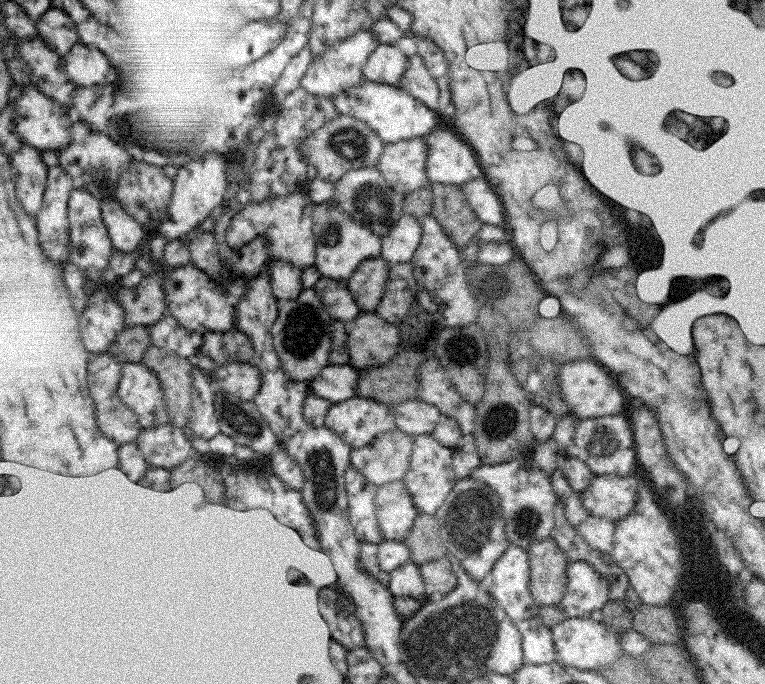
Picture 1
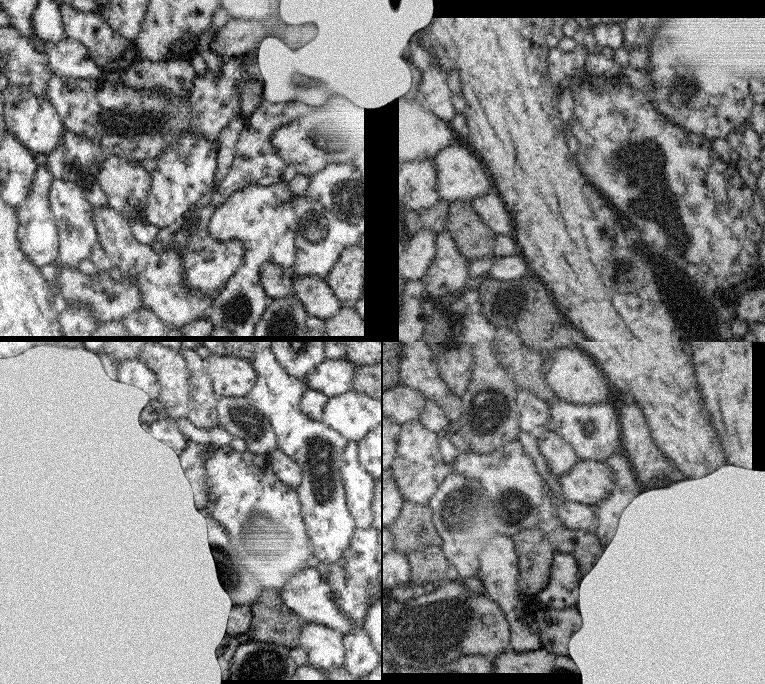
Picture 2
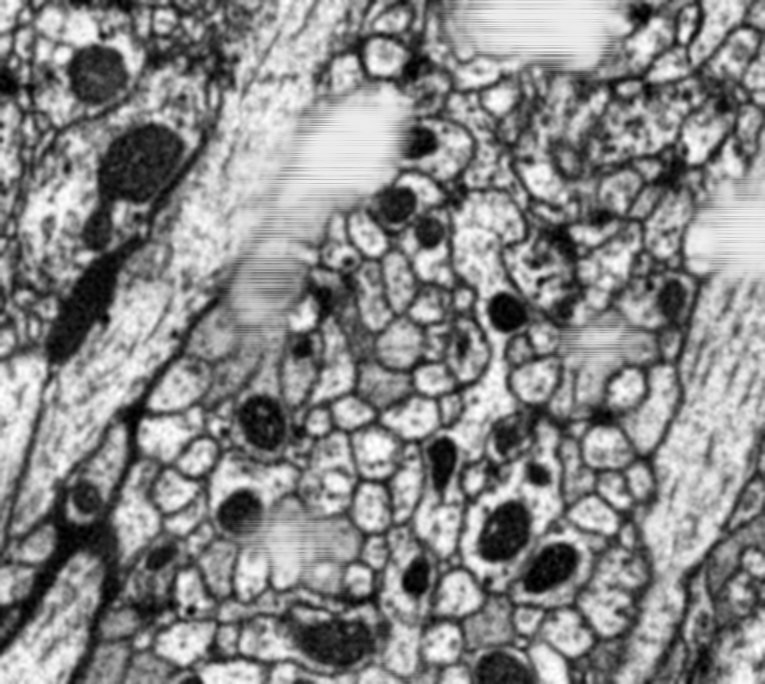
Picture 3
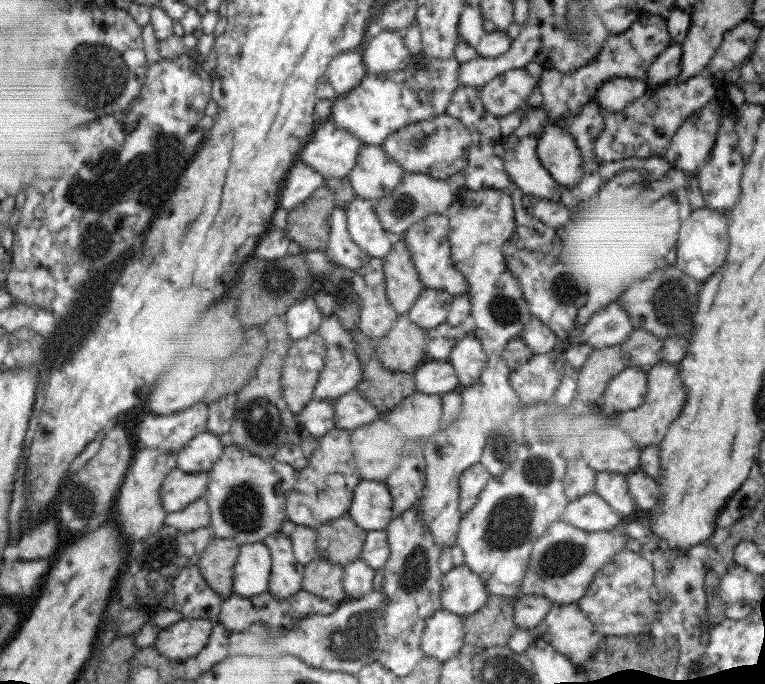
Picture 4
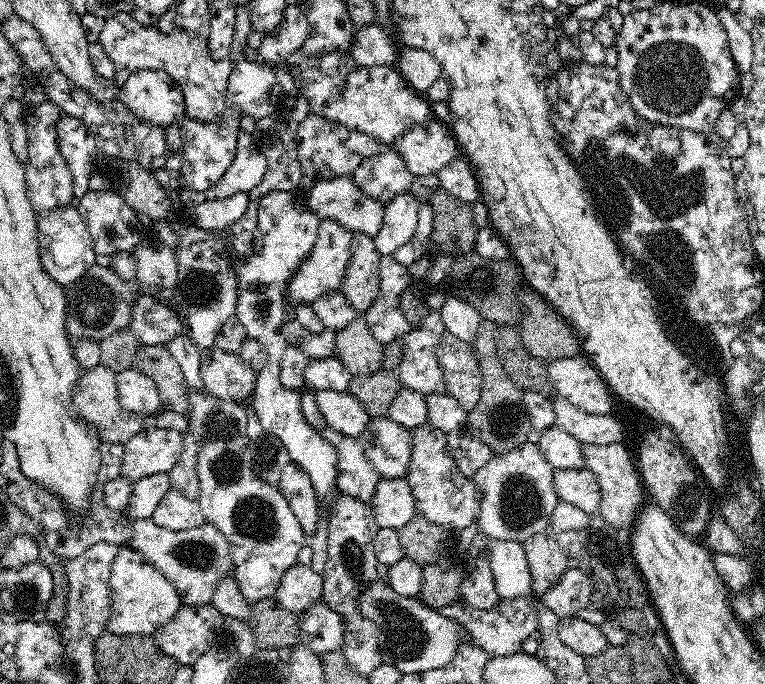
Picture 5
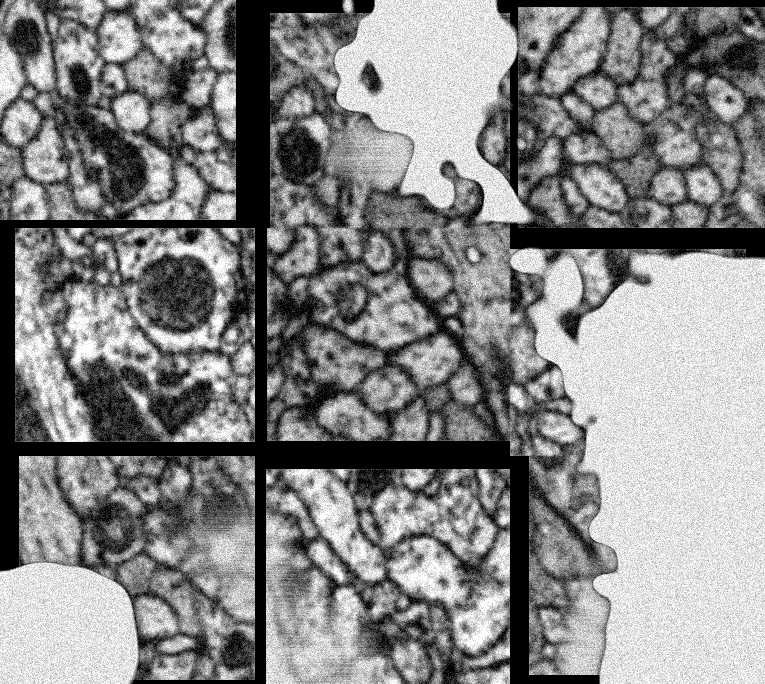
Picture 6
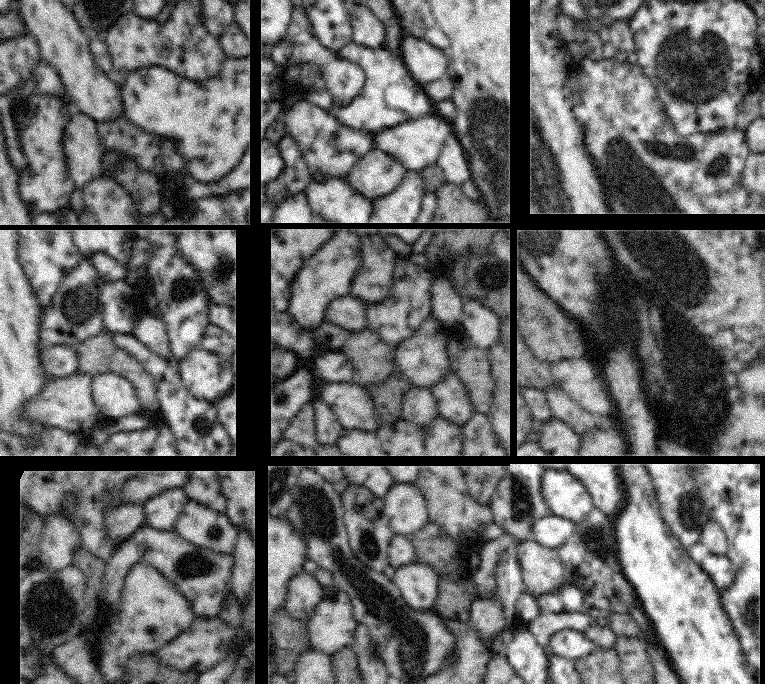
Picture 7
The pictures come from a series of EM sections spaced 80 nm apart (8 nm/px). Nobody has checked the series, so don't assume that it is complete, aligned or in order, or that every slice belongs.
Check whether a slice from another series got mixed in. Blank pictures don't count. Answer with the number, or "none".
none

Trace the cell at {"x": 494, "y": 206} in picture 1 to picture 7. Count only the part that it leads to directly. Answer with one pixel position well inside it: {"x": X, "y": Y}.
{"x": 453, "y": 160}

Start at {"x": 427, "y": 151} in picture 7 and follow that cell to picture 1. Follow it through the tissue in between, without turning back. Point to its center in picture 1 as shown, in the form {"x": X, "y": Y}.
{"x": 451, "y": 161}

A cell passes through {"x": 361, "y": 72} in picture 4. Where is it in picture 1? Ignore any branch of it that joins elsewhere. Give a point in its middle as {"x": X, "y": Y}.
{"x": 417, "y": 81}

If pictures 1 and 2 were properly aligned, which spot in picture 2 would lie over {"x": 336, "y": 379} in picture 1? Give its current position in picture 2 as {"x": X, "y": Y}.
{"x": 334, "y": 374}

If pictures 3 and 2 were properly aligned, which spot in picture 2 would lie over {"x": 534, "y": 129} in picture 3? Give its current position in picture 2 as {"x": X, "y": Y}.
{"x": 211, "y": 123}

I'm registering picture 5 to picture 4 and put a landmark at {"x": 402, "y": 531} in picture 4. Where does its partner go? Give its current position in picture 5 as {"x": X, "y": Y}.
{"x": 362, "y": 531}

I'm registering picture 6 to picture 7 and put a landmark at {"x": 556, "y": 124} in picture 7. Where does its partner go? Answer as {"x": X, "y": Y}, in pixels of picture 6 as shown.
{"x": 41, "y": 353}

